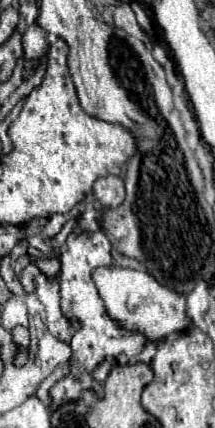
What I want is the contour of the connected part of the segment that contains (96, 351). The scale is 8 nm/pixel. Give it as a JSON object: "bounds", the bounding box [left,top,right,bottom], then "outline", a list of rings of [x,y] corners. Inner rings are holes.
{"bounds":[49,231,145,411],"outline":[[[97,231],[97,233],[81,233],[81,235],[69,235],[65,245],[59,247],[59,261],[61,261],[61,269],[59,269],[59,295],[61,295],[61,311],[69,321],[77,321],[79,329],[73,331],[71,337],[71,363],[69,363],[69,375],[63,377],[61,381],[57,381],[51,389],[49,389],[49,397],[51,397],[51,405],[49,411],[55,411],[59,405],[67,403],[67,401],[79,401],[81,395],[85,391],[99,391],[97,381],[91,377],[91,371],[103,363],[105,359],[115,359],[119,363],[127,363],[131,357],[135,359],[143,347],[145,347],[145,337],[141,333],[133,333],[133,331],[125,331],[121,329],[113,319],[109,319],[109,315],[105,313],[105,305],[93,285],[91,279],[91,269],[95,267],[111,267],[115,265],[111,256],[112,245],[105,235],[105,231]]]}

